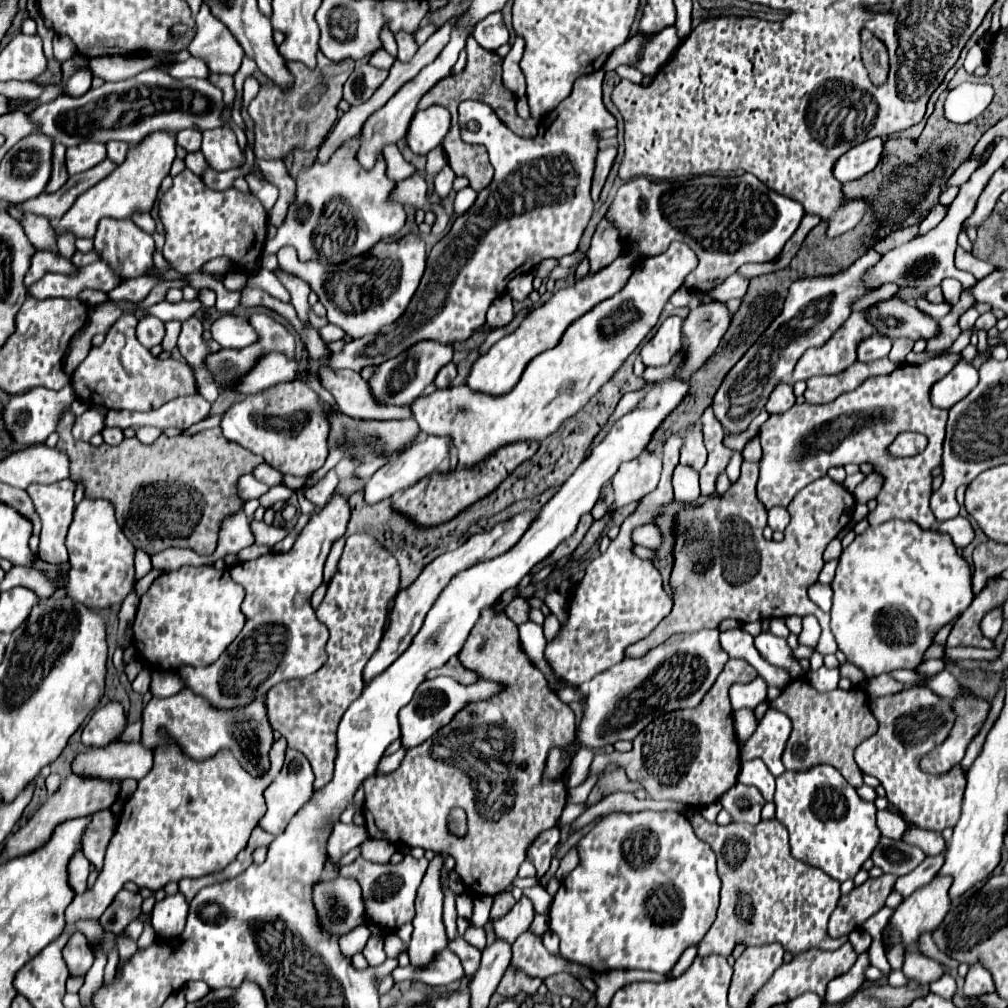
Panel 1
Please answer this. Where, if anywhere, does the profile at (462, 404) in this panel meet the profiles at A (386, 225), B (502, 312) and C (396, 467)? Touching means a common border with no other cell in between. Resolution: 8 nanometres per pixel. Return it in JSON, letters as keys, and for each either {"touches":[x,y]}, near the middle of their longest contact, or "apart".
{"A":"apart","B":"apart","C":{"touches":[441,435]}}

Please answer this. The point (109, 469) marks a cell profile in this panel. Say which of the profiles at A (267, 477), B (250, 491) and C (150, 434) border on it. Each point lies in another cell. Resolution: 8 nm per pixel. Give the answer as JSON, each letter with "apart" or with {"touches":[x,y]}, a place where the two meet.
{"A":{"touches":[256,465]},"B":{"touches":[237,486]},"C":{"touches":[146,443]}}

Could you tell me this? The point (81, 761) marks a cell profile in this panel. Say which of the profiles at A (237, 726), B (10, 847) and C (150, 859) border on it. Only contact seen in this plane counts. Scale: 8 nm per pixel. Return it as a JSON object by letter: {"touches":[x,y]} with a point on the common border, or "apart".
{"A":{"touches":[144,745]},"B":{"touches":[95,777]},"C":{"touches":[152,765]}}

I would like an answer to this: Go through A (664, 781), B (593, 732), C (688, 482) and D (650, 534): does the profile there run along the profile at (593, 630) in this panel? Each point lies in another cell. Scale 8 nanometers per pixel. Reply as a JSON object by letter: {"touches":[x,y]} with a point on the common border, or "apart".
{"A":"apart","B":{"touches":[604,670]},"C":{"touches":[672,479]},"D":{"touches":[636,528]}}

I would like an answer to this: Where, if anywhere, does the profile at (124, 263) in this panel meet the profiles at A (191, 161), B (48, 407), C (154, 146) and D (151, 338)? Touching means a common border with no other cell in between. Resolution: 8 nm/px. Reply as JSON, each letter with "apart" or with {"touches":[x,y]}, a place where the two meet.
{"A":"apart","B":"apart","C":{"touches":[109,217]},"D":"apart"}

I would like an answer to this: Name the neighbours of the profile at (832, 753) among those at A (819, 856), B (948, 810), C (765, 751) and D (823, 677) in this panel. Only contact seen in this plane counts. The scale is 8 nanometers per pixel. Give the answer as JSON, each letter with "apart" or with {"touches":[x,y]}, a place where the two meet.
{"A":{"touches":[826,764]},"B":{"touches":[867,738]},"C":{"touches":[788,737]},"D":{"touches":[816,689]}}

